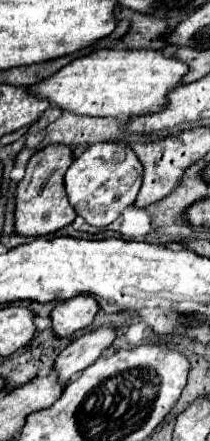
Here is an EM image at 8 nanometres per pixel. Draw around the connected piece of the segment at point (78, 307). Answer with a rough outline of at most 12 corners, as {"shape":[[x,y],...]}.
{"shape":[[88,294],[60,302],[50,314],[60,338],[88,328],[100,310]]}

